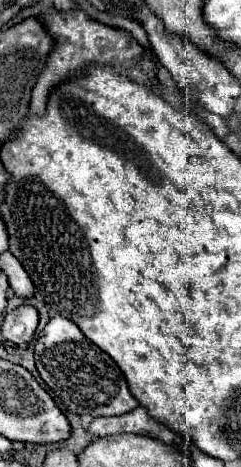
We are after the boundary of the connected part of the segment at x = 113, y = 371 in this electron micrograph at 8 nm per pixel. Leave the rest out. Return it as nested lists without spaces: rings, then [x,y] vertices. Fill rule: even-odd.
[[[63,316],[51,318],[39,332],[35,342],[35,364],[43,382],[65,404],[67,410],[81,416],[119,416],[137,408],[137,400],[127,388],[127,380],[119,366],[95,346],[79,326]]]

